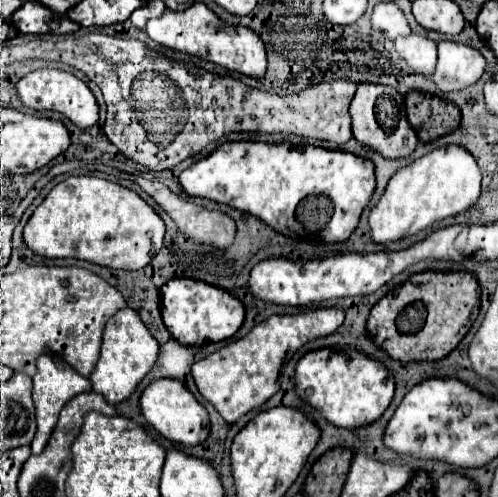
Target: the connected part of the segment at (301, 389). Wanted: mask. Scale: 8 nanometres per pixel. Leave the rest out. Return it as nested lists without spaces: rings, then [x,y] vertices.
[[[322,348],[308,352],[296,364],[294,386],[300,400],[316,408],[332,426],[356,430],[376,422],[394,396],[394,376],[384,366],[350,348]]]

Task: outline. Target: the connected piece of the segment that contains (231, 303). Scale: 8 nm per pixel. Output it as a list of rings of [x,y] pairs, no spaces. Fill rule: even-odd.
[[[172,278],[162,290],[162,318],[164,326],[184,346],[202,346],[208,342],[220,342],[236,334],[244,320],[244,306],[238,298],[226,290],[214,288],[204,282],[194,282],[188,278]]]

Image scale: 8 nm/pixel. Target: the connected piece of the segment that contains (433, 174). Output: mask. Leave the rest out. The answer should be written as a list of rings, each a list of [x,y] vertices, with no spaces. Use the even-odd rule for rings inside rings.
[[[446,146],[418,158],[414,164],[398,170],[378,204],[370,212],[370,236],[374,244],[390,244],[414,236],[434,222],[468,212],[480,198],[480,170],[470,152],[462,146]]]

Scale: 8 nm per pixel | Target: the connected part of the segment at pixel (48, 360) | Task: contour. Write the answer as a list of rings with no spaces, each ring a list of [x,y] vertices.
[[[42,354],[36,364],[38,364],[38,372],[36,372],[34,378],[32,378],[32,382],[34,382],[32,400],[34,400],[34,406],[36,406],[36,424],[38,424],[38,430],[36,430],[36,436],[34,436],[32,444],[30,444],[32,454],[40,454],[40,452],[46,448],[46,444],[48,444],[48,440],[50,440],[50,434],[52,434],[56,422],[58,422],[58,414],[60,414],[62,406],[64,406],[70,398],[74,398],[76,394],[88,392],[88,390],[92,388],[92,384],[90,384],[88,378],[80,376],[80,374],[78,374],[74,368],[70,368],[68,364],[64,366],[64,362],[62,362],[60,358],[56,358],[56,356],[52,356],[52,354]]]

